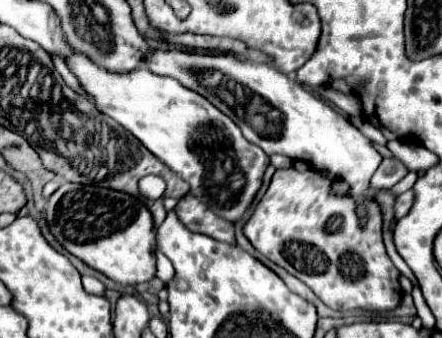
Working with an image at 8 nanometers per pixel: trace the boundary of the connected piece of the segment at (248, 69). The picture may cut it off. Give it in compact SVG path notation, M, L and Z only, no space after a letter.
M155 49L147 59L147 67L157 75L169 75L185 87L205 95L219 111L231 117L245 139L259 145L267 155L285 155L293 161L301 159L313 169L329 173L349 183L357 201L369 189L369 179L383 161L375 149L345 115L333 111L327 103L305 91L293 77L283 75L269 63L241 61L233 55L197 55L177 49Z

